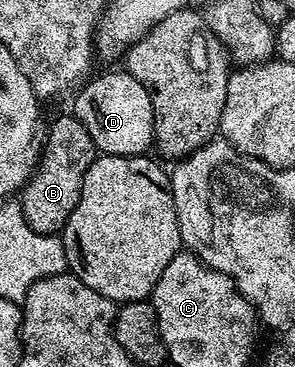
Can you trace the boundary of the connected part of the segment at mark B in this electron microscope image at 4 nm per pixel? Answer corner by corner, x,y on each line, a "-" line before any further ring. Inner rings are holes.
67,112
60,118
50,119
45,130
45,145
41,151
38,167
21,191
23,215
33,228
42,234
59,234
69,220
77,200
81,196
81,184
85,172
95,163
97,151
85,124

